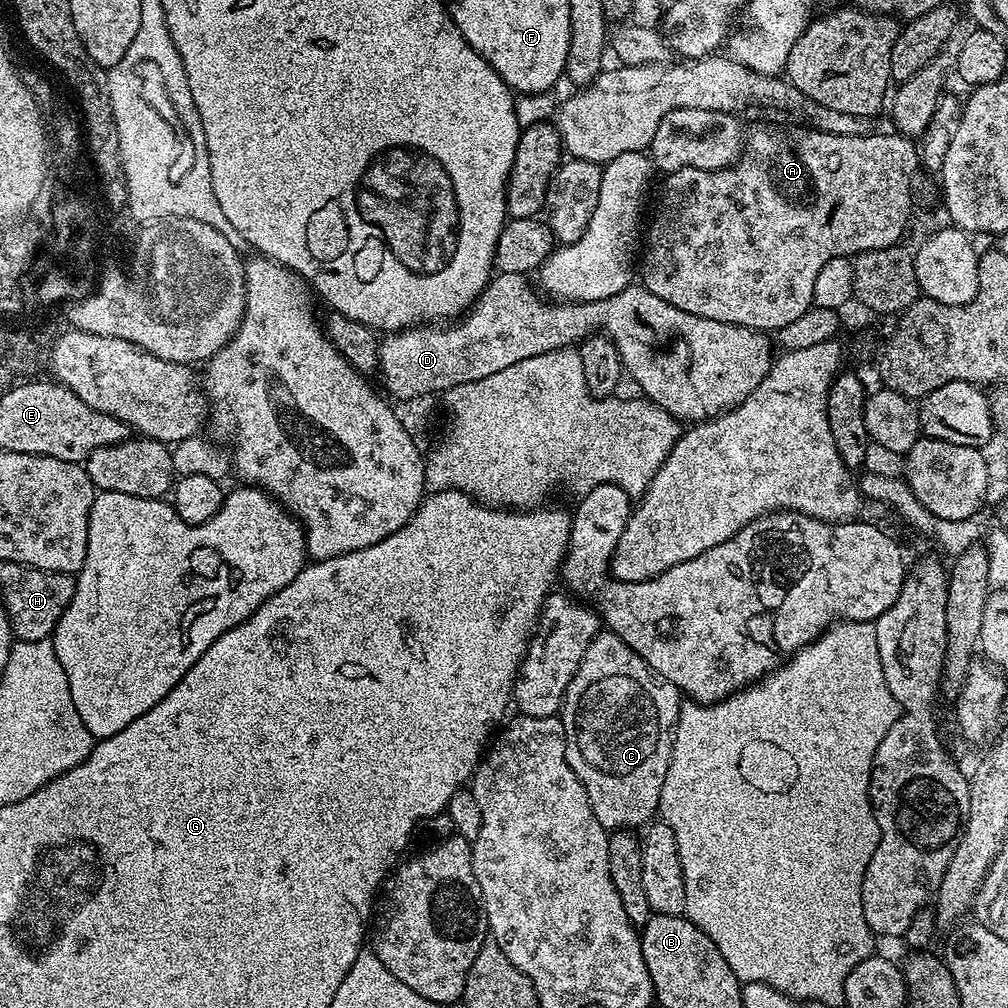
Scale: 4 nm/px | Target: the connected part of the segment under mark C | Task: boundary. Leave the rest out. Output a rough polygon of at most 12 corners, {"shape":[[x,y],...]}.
{"shape":[[602,630],[558,715],[604,828],[657,815],[681,703]]}

